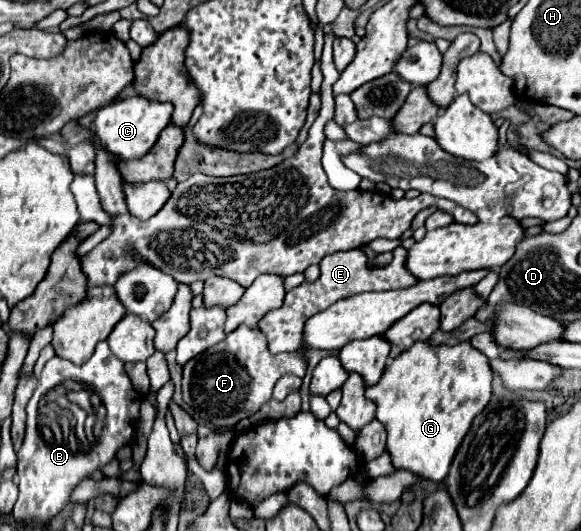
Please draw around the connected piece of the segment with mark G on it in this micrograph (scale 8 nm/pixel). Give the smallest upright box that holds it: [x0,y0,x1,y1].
[366,341,492,483]

